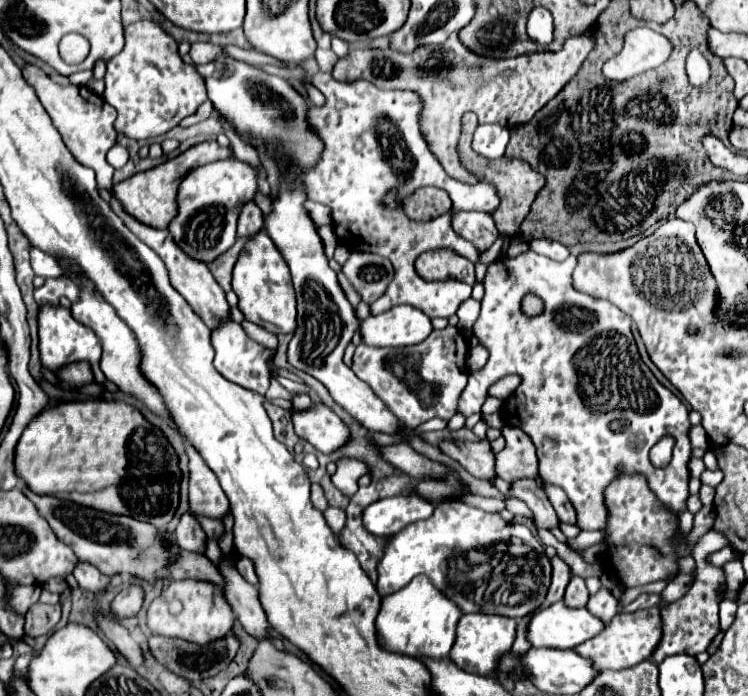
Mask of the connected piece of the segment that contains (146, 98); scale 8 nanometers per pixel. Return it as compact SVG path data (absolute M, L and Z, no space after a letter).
M140 20L124 28L124 50L106 66L104 100L116 108L116 130L134 140L156 138L196 112L206 100L204 82L194 66L182 62L176 40L150 20Z

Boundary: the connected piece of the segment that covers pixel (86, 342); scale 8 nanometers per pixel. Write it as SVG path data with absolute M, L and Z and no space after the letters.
M44 304L38 310L38 338L40 338L40 360L42 366L46 366L48 370L58 370L62 364L68 362L76 362L76 360L86 360L92 366L94 372L94 380L98 384L106 382L106 376L102 374L98 362L100 362L100 342L96 340L94 332L76 322L70 314L68 308L60 308L60 306L52 306L52 304Z

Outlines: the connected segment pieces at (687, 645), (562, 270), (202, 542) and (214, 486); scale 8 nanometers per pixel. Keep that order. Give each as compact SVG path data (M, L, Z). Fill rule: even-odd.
M714 530L706 532L698 540L698 544L696 544L696 548L692 552L692 556L694 556L694 560L698 564L696 580L680 600L676 600L676 602L662 608L662 612L660 612L662 614L662 638L660 638L660 644L656 646L656 650L652 652L650 662L660 664L664 658L668 658L672 654L682 654L682 652L696 656L696 654L704 652L708 648L708 644L712 642L712 638L720 632L718 602L722 600L722 596L718 594L718 586L724 584L724 572L722 572L722 568L710 566L706 562L706 558L708 558L708 554L712 554L712 552L724 548L724 546L728 546L726 536L720 534L720 532L714 532Z
M536 240L528 246L530 252L520 254L518 258L502 256L488 266L488 272L484 276L486 292L482 298L482 310L474 322L474 334L478 336L480 344L486 346L486 350L490 352L490 358L482 370L469 375L456 412L464 418L481 413L481 407L488 396L488 388L508 374L518 374L522 378L522 384L508 401L507 415L513 418L506 418L506 423L522 428L532 438L540 460L540 480L546 484L554 484L568 494L578 512L578 526L582 530L606 528L608 508L604 492L616 480L616 476L620 476L620 472L646 476L646 482L656 494L656 498L674 514L682 514L690 496L688 408L680 402L678 396L664 388L650 372L650 368L642 362L642 358L638 358L638 348L630 330L632 320L608 300L598 300L572 288L572 270L576 268L576 256L570 256L570 250L556 240ZM528 292L542 296L544 314L528 318L520 312L520 300ZM664 434L676 438L672 462L666 468L654 468L648 460L648 452Z
M190 512L182 514L174 536L176 536L176 544L182 550L190 550L190 552L200 552L202 554L204 548L206 548L206 534L202 532L198 520Z
M184 440L184 446L186 446L188 470L190 470L190 482L188 482L190 512L198 516L222 520L230 512L230 508L228 508L228 498L216 480L216 474L208 468L200 452L190 442Z

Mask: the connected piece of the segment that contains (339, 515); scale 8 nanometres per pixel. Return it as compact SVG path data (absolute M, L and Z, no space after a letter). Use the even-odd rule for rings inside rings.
M326 508L326 510L324 510L324 518L326 518L326 524L328 524L336 534L340 534L340 530L344 528L344 522L346 522L344 510L340 510L340 508Z

